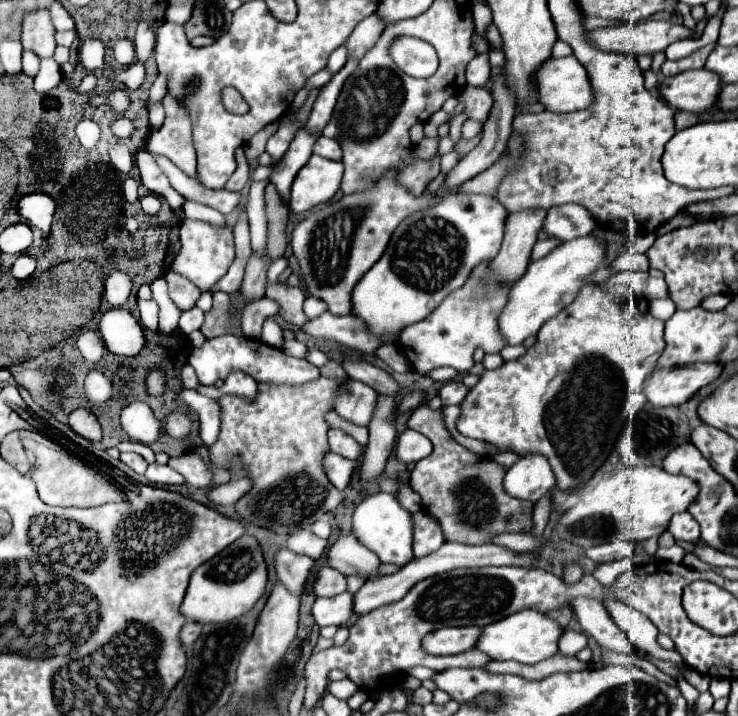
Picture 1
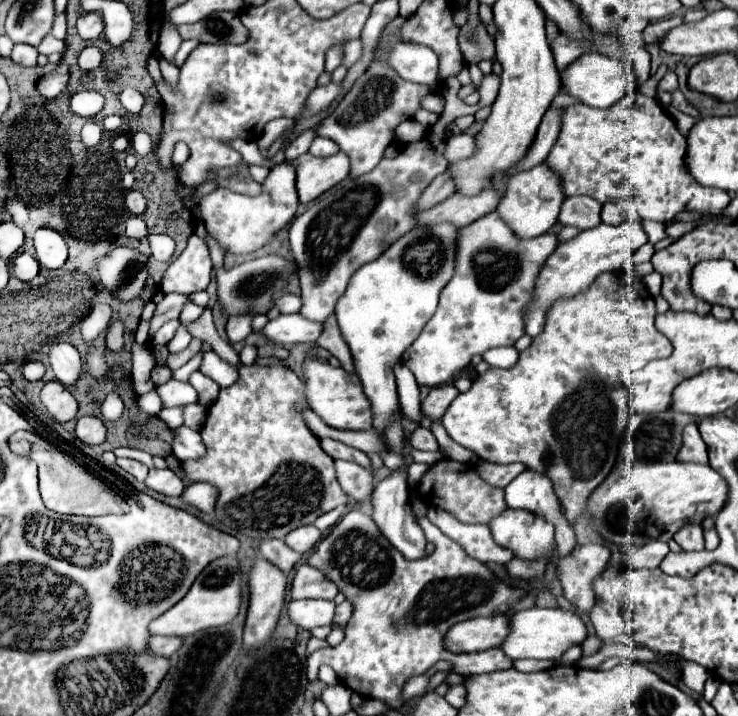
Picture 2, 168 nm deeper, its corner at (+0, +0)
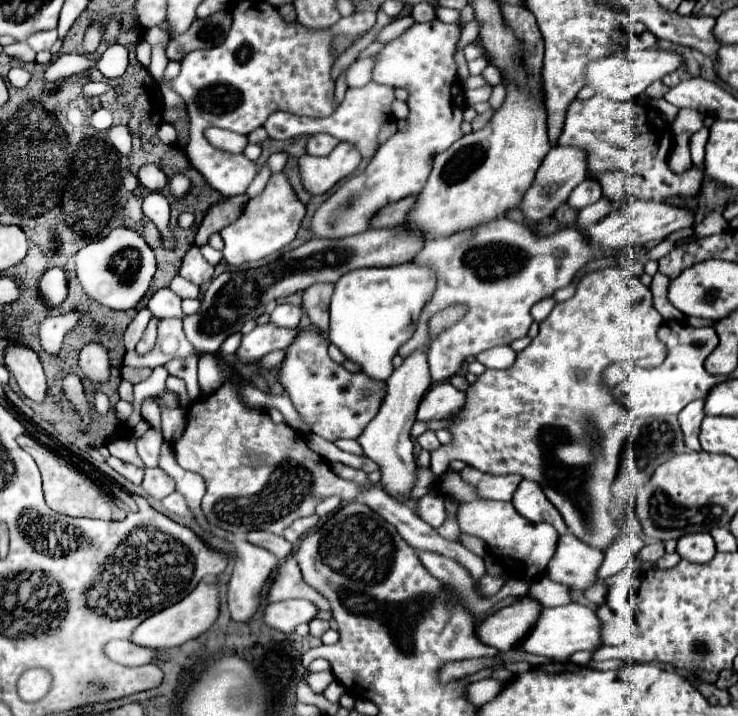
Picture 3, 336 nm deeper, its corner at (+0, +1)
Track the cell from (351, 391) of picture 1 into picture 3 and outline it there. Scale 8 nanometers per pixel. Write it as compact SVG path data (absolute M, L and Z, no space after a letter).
M300 332L286 352L278 378L314 434L332 442L338 438L358 438L384 400L384 382L368 382L364 374L348 372L332 362L326 350L328 344L328 338L322 334Z

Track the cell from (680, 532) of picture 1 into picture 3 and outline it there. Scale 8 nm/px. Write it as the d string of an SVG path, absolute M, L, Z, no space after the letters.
M686 534L678 540L676 552L690 562L708 562L716 554L716 548L710 534Z

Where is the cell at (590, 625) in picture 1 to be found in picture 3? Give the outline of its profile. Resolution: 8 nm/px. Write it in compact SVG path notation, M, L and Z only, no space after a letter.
M564 534L558 540L556 554L548 562L546 574L550 580L568 586L574 592L584 592L598 580L598 568L604 560L604 552L580 542L574 534Z

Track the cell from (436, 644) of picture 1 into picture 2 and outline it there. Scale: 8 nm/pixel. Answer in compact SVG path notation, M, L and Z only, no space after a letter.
M508 615L476 617L456 623L446 635L446 647L454 653L474 653L500 647L508 635Z

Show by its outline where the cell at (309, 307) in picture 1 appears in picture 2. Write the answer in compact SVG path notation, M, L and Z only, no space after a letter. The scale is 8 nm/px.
M286 293L286 295L282 295L282 297L278 297L278 299L274 301L274 307L276 307L282 315L286 315L286 313L298 313L300 305L302 305L300 297L298 297L298 295L290 295L290 293Z

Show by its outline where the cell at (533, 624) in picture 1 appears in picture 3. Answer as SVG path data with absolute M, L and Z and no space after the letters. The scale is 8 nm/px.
M570 602L564 606L542 608L536 624L520 642L520 648L528 654L538 654L554 662L566 662L578 650L596 650L600 646L600 620L588 606Z

